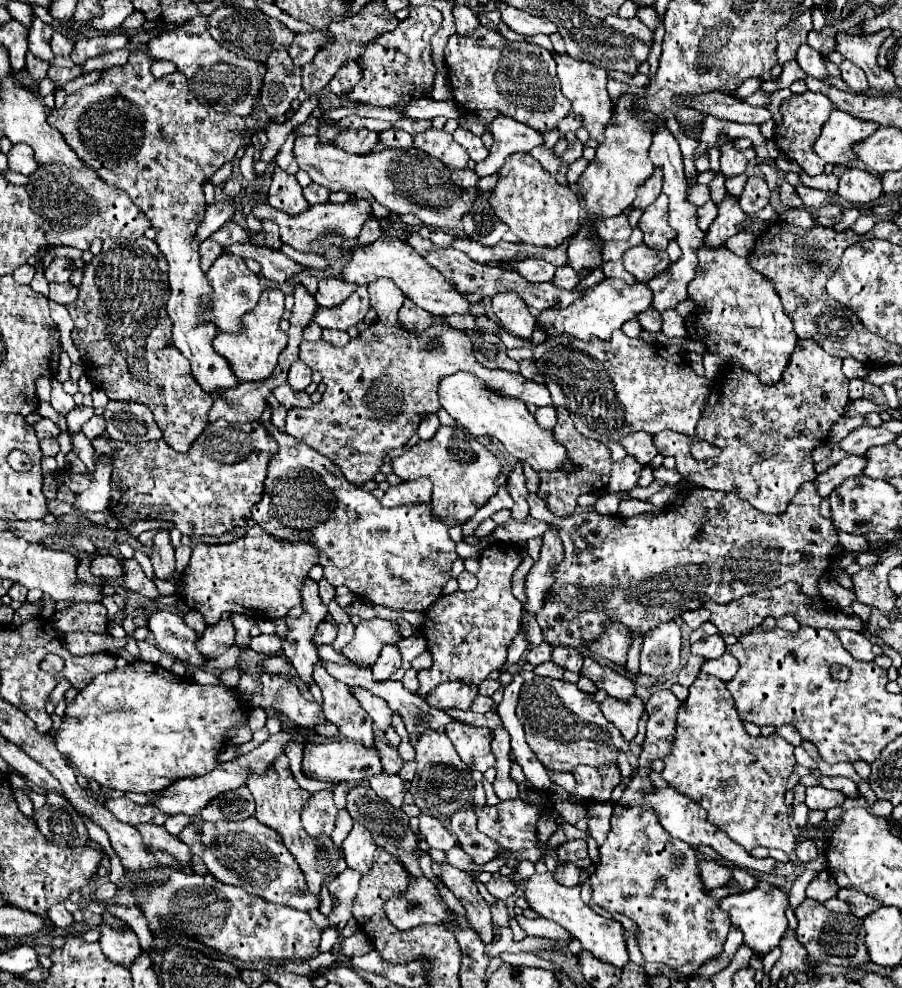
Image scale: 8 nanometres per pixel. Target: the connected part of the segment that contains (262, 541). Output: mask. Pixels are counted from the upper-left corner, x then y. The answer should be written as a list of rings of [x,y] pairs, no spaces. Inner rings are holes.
[[[252,526],[246,536],[230,544],[196,544],[190,564],[180,576],[182,588],[178,590],[178,596],[190,608],[196,608],[208,626],[232,612],[246,616],[271,613],[271,618],[266,620],[278,620],[284,618],[290,608],[300,604],[300,584],[314,564],[318,564],[318,552],[310,544],[280,542],[278,538],[266,534],[260,526]],[[257,594],[262,595],[261,600],[256,598]]]

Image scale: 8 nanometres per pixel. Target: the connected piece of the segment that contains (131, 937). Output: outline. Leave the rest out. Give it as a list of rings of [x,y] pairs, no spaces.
[[[104,920],[100,922],[100,946],[108,960],[132,966],[132,960],[142,952],[138,944],[138,936],[132,932],[132,928],[126,924],[126,932],[114,932]]]

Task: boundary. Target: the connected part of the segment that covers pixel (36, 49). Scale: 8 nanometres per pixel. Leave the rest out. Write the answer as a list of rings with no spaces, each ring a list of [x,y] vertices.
[[[32,16],[32,26],[28,30],[28,40],[30,40],[30,52],[40,56],[42,60],[52,60],[54,54],[50,50],[50,38],[52,38],[52,26],[44,24],[36,16]]]

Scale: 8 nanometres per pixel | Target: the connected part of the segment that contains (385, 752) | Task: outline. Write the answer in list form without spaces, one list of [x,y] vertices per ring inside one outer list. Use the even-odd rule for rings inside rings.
[[[378,740],[376,746],[378,746],[380,754],[382,754],[384,772],[388,772],[388,774],[396,774],[396,772],[402,768],[402,758],[400,758],[398,750],[392,748],[392,746],[388,746],[384,740]]]

